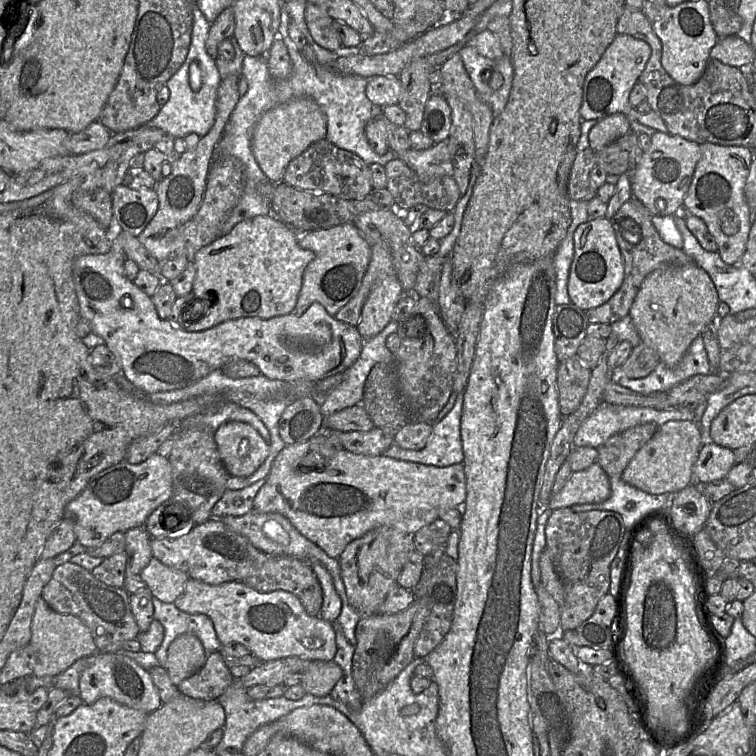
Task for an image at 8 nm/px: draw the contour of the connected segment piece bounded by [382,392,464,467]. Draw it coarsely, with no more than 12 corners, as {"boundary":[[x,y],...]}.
{"boundary":[[463,392],[423,449],[394,442],[382,455],[438,467],[462,463]]}

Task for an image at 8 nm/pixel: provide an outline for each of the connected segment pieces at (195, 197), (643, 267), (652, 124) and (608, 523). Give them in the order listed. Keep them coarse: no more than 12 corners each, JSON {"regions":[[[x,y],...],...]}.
{"regions":[[[222,78],[215,122],[155,186],[158,210],[138,241],[160,262],[197,213],[214,151],[239,100]],[[637,198],[611,222],[624,260],[624,280],[589,323],[629,315],[648,275],[693,264],[663,241],[653,215]],[[617,34],[586,75],[582,120],[623,113],[668,133],[651,110],[629,103],[650,55],[645,41]],[[553,510],[546,552],[564,586],[561,632],[609,592],[627,535],[614,511]]]}

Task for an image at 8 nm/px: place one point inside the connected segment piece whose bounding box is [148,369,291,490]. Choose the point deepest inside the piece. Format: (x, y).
(267, 398)

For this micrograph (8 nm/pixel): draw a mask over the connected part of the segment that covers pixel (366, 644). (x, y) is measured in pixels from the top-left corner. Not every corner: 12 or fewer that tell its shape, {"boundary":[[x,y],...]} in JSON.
{"boundary":[[402,612],[359,620],[352,676],[363,701],[415,658],[429,614]]}

